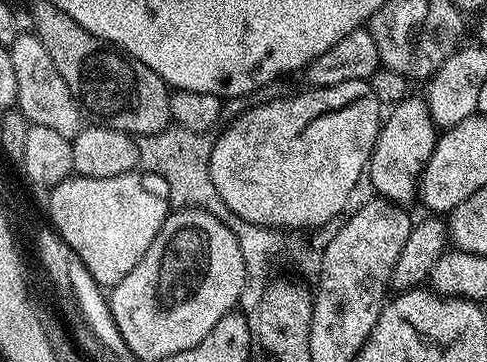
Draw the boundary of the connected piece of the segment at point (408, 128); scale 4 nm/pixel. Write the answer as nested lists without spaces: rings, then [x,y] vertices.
[[[408,95],[386,113],[379,129],[379,137],[371,151],[369,180],[384,200],[400,206],[414,205],[419,191],[419,176],[435,149],[437,129],[429,114],[429,106],[422,95]]]

